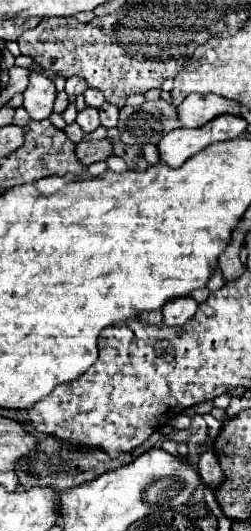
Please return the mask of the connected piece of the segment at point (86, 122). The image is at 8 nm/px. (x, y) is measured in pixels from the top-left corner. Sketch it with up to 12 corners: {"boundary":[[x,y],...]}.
{"boundary":[[87,107],[77,115],[83,133],[101,125],[99,111]]}

